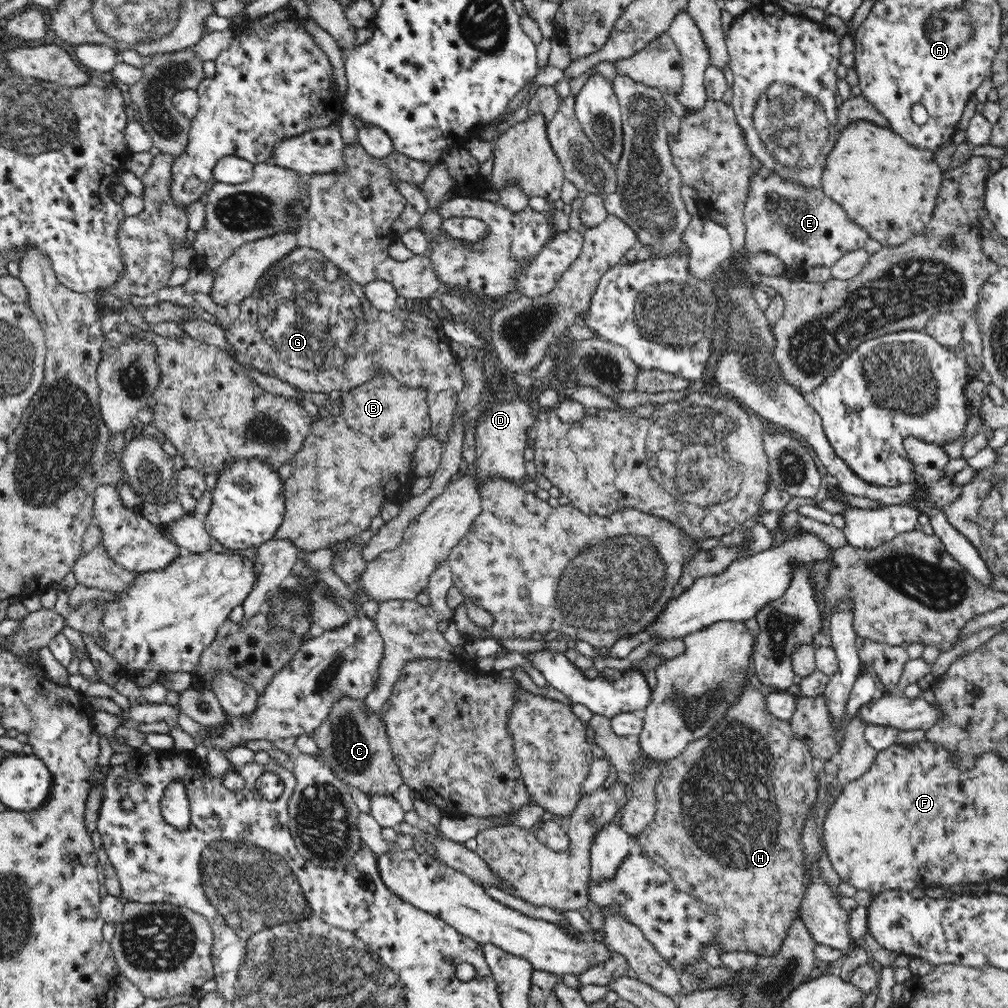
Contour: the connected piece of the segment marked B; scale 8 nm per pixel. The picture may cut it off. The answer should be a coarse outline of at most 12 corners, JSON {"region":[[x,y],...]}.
{"region":[[344,393],[283,483],[272,539],[314,552],[409,498],[427,393]]}

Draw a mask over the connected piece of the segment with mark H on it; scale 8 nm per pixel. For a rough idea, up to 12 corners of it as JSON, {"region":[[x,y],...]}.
{"region":[[750,685],[665,764],[638,838],[778,954],[818,762]]}

